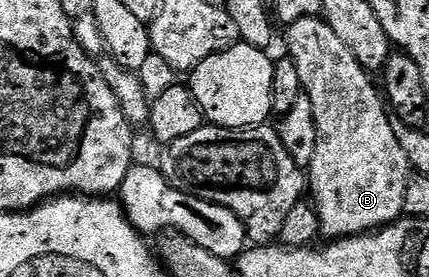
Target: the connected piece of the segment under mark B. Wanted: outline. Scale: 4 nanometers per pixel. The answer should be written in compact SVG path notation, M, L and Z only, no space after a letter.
M322 17L286 24L285 31L286 54L297 65L303 94L309 97L317 121L317 149L309 168L309 195L312 195L314 209L319 214L320 232L334 241L386 227L403 215L405 185L413 174L413 168L405 157L405 149L401 149L401 141L397 141L397 133L391 124L392 116L380 88L371 84L372 76L359 64L357 57L349 53L341 37L333 33Z

